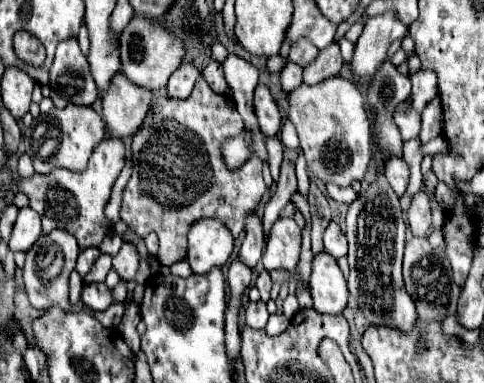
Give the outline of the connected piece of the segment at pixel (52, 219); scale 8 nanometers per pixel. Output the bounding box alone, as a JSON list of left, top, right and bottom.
[18,137,124,249]

